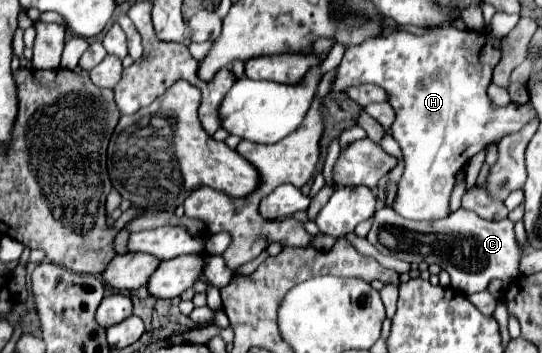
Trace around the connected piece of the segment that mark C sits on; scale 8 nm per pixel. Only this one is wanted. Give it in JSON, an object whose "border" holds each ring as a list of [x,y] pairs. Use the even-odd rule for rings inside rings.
{"border":[[[378,209],[374,225],[366,237],[380,253],[398,257],[408,263],[426,261],[448,267],[452,287],[464,295],[484,291],[492,279],[506,283],[516,279],[520,259],[524,255],[522,245],[514,235],[514,223],[510,219],[486,221],[472,211],[458,209],[450,217],[440,221],[410,221],[400,217],[394,209]]]}

